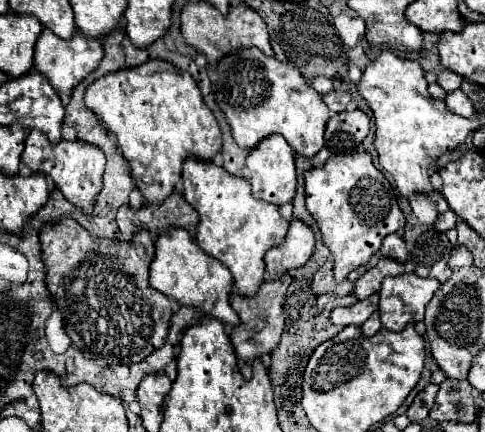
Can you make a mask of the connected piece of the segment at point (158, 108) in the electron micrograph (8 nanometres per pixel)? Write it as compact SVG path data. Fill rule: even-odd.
M149 60L137 68L127 68L95 80L85 92L85 106L107 126L111 134L115 134L117 146L121 148L123 158L129 162L133 180L147 204L163 204L165 198L171 196L177 182L181 180L183 162L189 156L197 156L199 160L213 160L223 146L217 120L203 102L193 76L179 74L163 60Z

